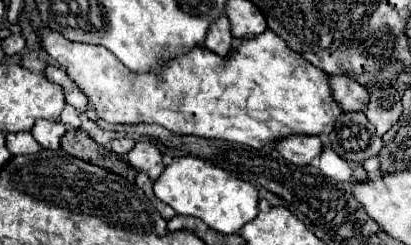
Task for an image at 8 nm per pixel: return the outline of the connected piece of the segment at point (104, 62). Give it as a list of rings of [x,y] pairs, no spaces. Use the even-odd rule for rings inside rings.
[[[51,30],[41,32],[41,44],[47,54],[81,88],[89,102],[93,102],[99,118],[111,124],[159,124],[175,134],[221,138],[261,150],[263,146],[275,144],[287,136],[327,136],[333,130],[339,114],[343,114],[341,106],[333,98],[327,74],[291,50],[285,40],[275,36],[271,30],[243,40],[243,44],[227,58],[215,56],[207,48],[199,46],[195,52],[191,52],[191,56],[175,60],[175,64],[163,72],[163,76],[135,76],[135,72],[119,64],[119,60],[115,60],[107,48],[75,44],[63,40],[63,36]]]

